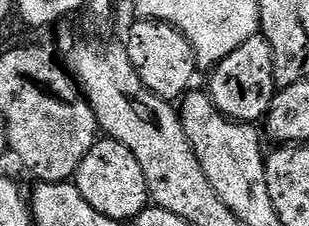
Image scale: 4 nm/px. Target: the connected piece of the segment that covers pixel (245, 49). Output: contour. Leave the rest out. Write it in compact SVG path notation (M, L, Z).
M261 33L249 37L245 45L233 49L229 57L215 66L210 75L209 94L219 112L239 123L258 124L270 109L277 90L273 73L273 45L269 45Z

